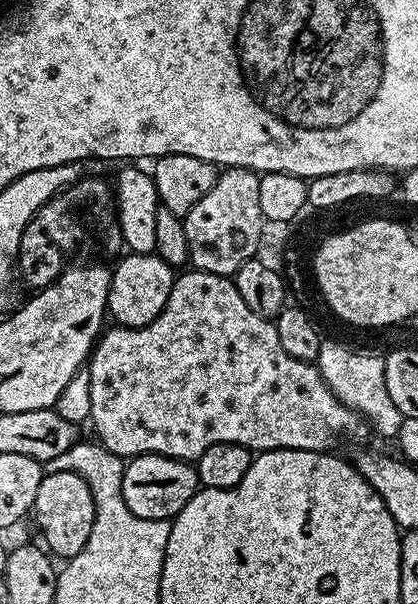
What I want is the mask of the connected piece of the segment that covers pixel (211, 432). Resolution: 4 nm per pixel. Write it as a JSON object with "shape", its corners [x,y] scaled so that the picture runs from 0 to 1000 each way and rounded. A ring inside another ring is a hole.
{"shape":[[[452,450],[438,459],[435,454],[419,457],[411,488],[402,488],[402,502],[392,502],[392,515],[380,525],[364,528],[364,535],[340,538],[333,545],[256,543],[237,556],[211,593],[215,621],[211,654],[220,661],[213,702],[225,704],[227,720],[222,719],[222,722],[251,743],[294,760],[333,757],[347,750],[371,750],[455,767],[517,733],[565,733],[600,747],[725,743],[727,747],[775,750],[797,745],[801,742],[797,737],[809,737],[816,730],[847,730],[854,724],[880,717],[880,705],[866,689],[849,677],[835,677],[830,671],[813,667],[813,661],[804,661],[804,654],[789,646],[785,634],[775,634],[758,603],[699,594],[689,588],[689,581],[679,581],[679,575],[670,575],[663,536],[648,526],[624,525],[612,522],[612,515],[600,515],[593,502],[584,502],[584,495],[574,495],[574,482],[565,482],[550,459],[529,459],[514,452]]]}

